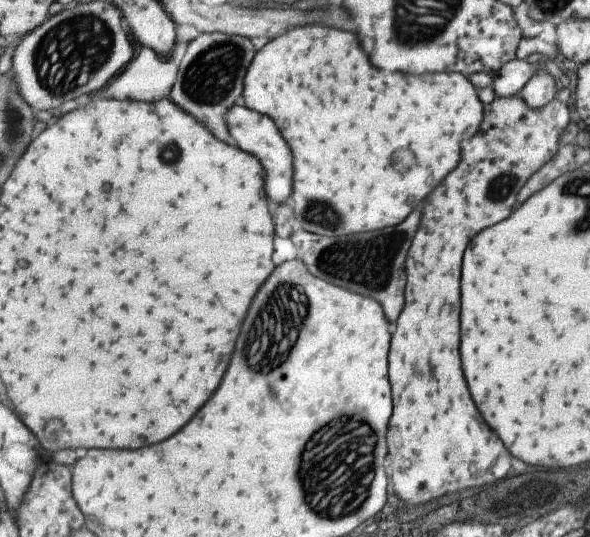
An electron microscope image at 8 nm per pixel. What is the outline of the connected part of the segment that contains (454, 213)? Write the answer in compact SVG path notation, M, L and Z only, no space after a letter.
M520 92L512 98L502 98L496 96L490 103L482 103L482 120L480 126L476 130L476 134L472 138L464 140L464 144L460 146L460 160L456 168L433 188L434 192L430 192L426 198L428 202L424 204L424 212L420 218L420 226L416 230L416 234L412 236L412 242L408 246L408 254L406 254L406 288L404 288L404 308L400 312L400 316L394 322L394 332L390 338L390 348L388 348L388 380L390 380L390 388L392 388L392 416L388 420L388 432L386 432L386 444L388 444L388 458L390 458L390 482L392 482L392 492L396 490L396 494L408 502L424 502L432 500L432 498L440 498L444 494L452 494L458 490L466 490L466 488L480 488L484 484L496 482L500 478L504 478L510 470L510 454L508 450L500 444L500 440L496 438L496 434L484 424L484 420L480 418L480 414L474 408L474 402L468 394L462 370L460 370L460 360L458 360L458 282L460 282L460 256L468 244L468 240L472 240L474 234L478 234L480 230L492 226L500 220L504 220L516 206L516 195L522 185L538 170L542 168L557 151L560 145L559 137L566 128L569 118L568 106L562 104L557 99L550 99L544 106L540 108L528 108L528 104L522 100Z

